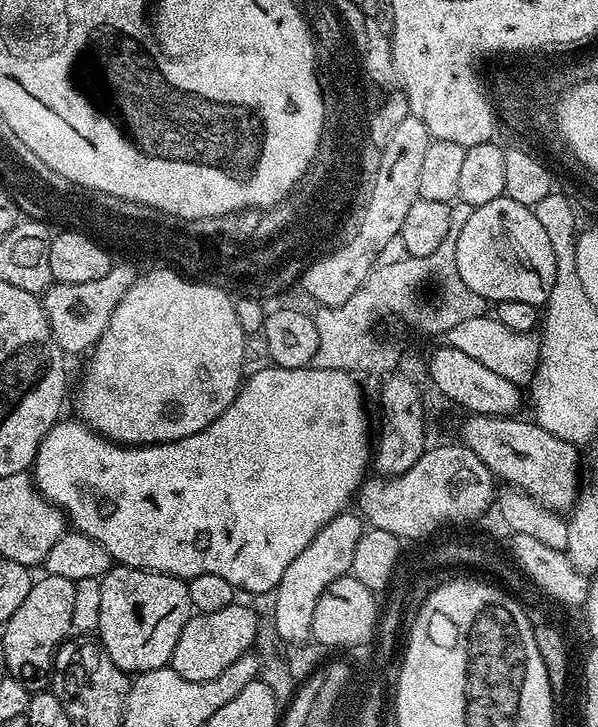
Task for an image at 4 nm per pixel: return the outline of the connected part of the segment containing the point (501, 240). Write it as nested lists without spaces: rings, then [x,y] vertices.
[[[506,195],[494,198],[494,202],[486,202],[486,206],[474,208],[458,237],[457,262],[462,282],[487,302],[530,302],[544,306],[554,284],[555,262],[549,235],[535,218],[533,209],[522,206],[522,202],[514,202]]]

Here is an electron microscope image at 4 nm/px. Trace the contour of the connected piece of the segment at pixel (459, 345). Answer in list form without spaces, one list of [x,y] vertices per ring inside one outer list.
[[[492,314],[458,322],[458,326],[446,334],[446,344],[449,348],[462,350],[462,354],[470,354],[474,362],[482,362],[482,366],[494,370],[494,374],[521,386],[531,383],[539,362],[539,339],[532,332],[519,332],[510,330],[510,326],[502,326],[502,322],[498,322]]]

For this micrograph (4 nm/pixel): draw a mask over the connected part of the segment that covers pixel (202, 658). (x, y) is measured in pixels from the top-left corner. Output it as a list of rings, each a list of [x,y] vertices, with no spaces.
[[[240,603],[226,606],[226,610],[214,610],[214,614],[201,612],[188,617],[186,626],[182,626],[182,634],[178,634],[170,661],[170,667],[182,674],[186,682],[210,682],[210,678],[218,678],[222,670],[253,651],[260,621],[257,613]]]

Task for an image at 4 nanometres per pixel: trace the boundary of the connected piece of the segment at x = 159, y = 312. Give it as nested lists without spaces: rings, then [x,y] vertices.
[[[149,270],[145,271],[143,274],[137,275],[130,290],[126,290],[126,294],[118,302],[104,333],[98,338],[96,347],[91,349],[90,355],[87,357],[87,359],[89,358],[88,365],[84,368],[80,389],[76,392],[75,415],[83,420],[93,432],[116,444],[129,446],[169,444],[175,440],[198,434],[206,425],[214,422],[214,418],[218,418],[218,414],[222,414],[222,410],[226,410],[226,406],[230,406],[230,402],[234,402],[234,398],[240,393],[241,383],[246,376],[246,371],[244,372],[244,340],[246,340],[246,333],[242,330],[242,326],[238,326],[236,305],[233,297],[227,291],[221,289],[216,292],[211,288],[193,287],[190,284],[184,284],[184,281],[177,280],[176,276],[168,275],[167,272],[158,272],[153,275]]]

